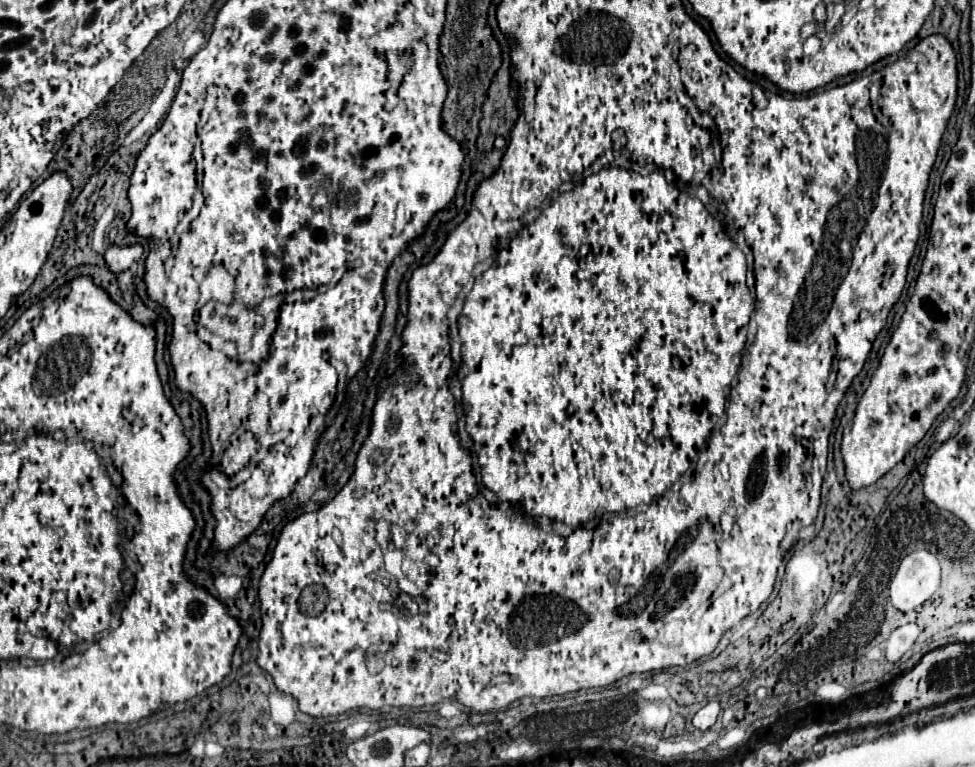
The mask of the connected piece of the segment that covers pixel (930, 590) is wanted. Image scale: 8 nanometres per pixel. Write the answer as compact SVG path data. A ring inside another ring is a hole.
M927 550L907 554L899 564L897 574L891 578L889 588L891 602L897 610L909 612L921 606L939 588L937 558Z

